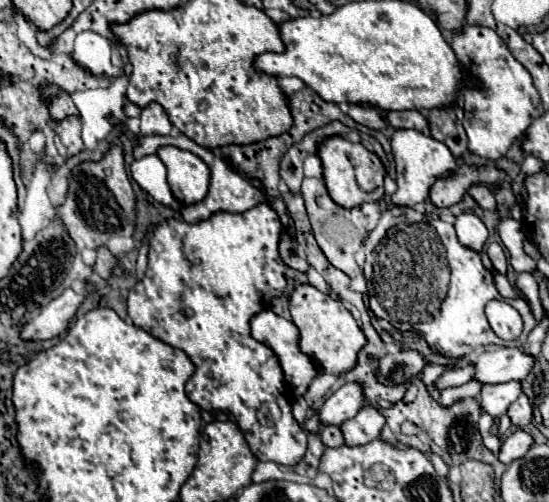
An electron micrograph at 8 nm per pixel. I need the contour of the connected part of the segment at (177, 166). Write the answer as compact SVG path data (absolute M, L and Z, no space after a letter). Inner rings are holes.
M163 146L157 154L167 166L169 188L183 206L197 204L207 196L211 172L199 156L175 146Z

